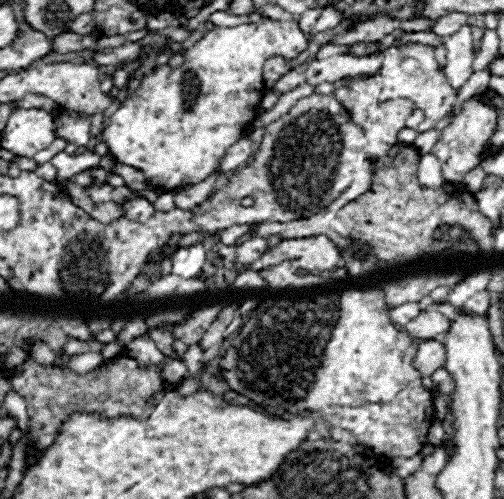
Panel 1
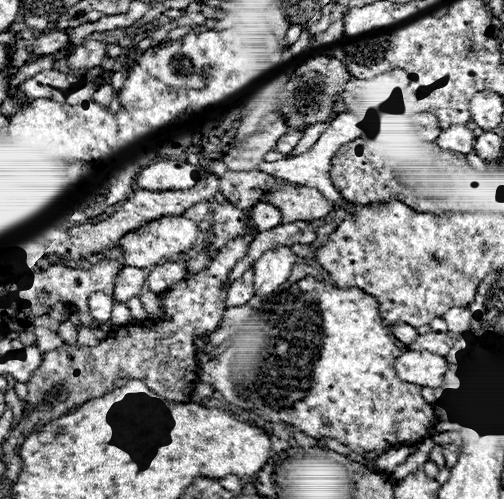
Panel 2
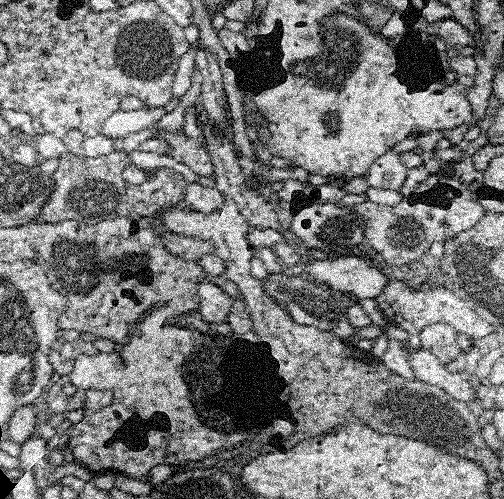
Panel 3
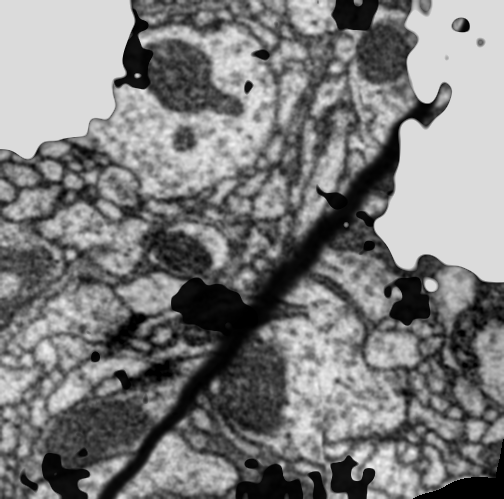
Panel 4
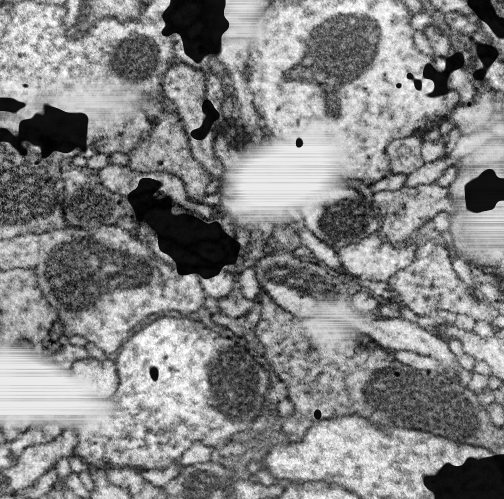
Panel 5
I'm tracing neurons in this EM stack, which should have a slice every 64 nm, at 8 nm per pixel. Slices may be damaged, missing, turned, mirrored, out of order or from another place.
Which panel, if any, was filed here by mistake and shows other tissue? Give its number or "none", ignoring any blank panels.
none

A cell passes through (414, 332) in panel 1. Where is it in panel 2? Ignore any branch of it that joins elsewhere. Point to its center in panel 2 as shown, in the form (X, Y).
(434, 342)

